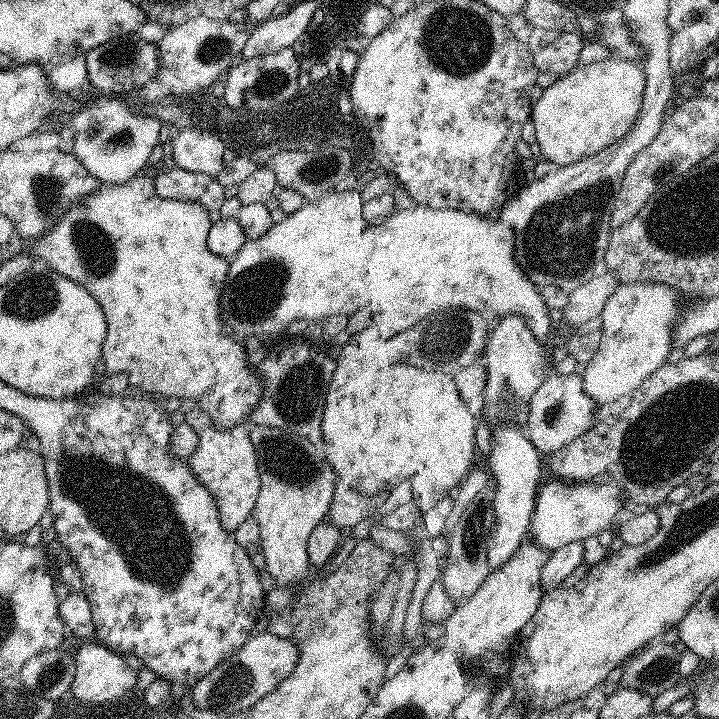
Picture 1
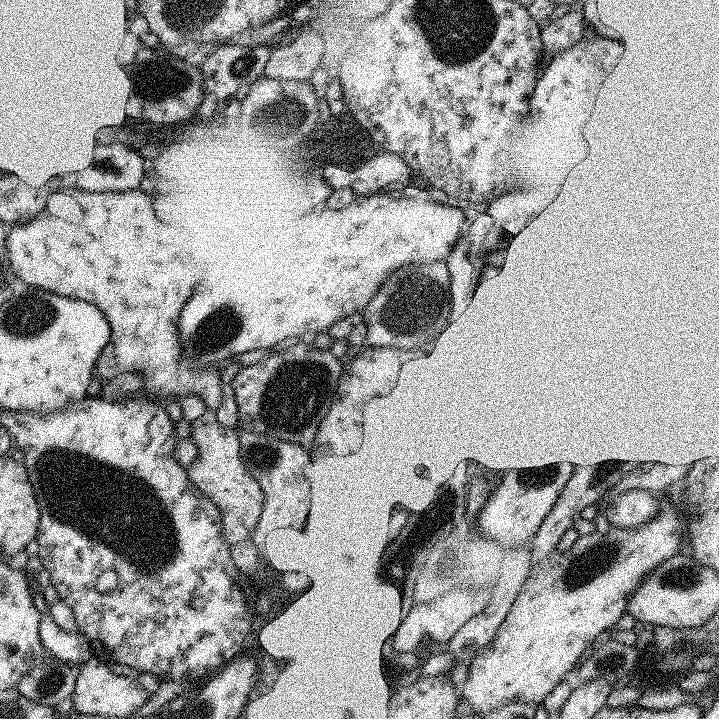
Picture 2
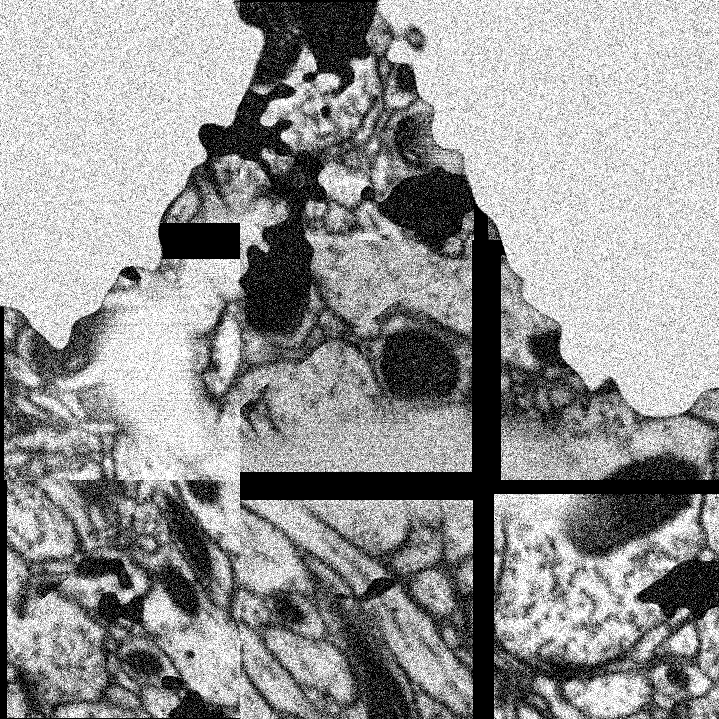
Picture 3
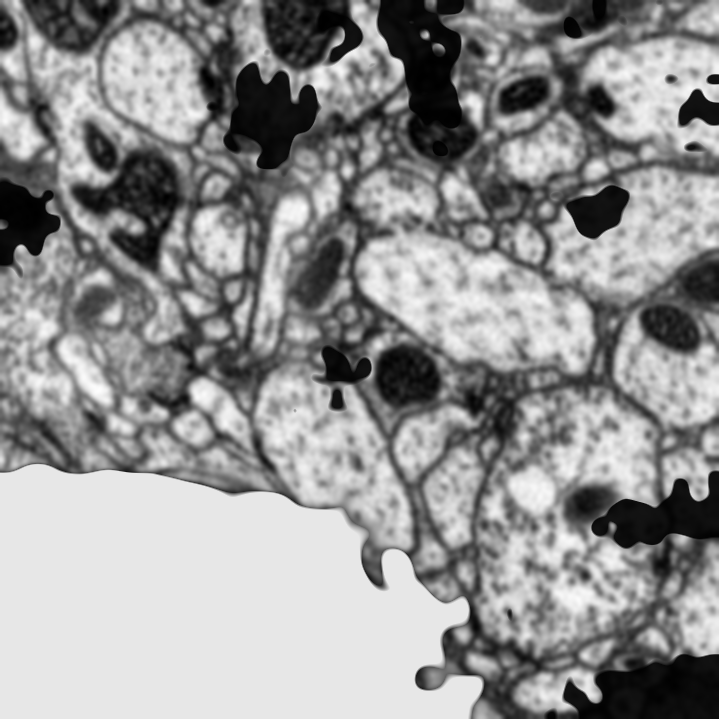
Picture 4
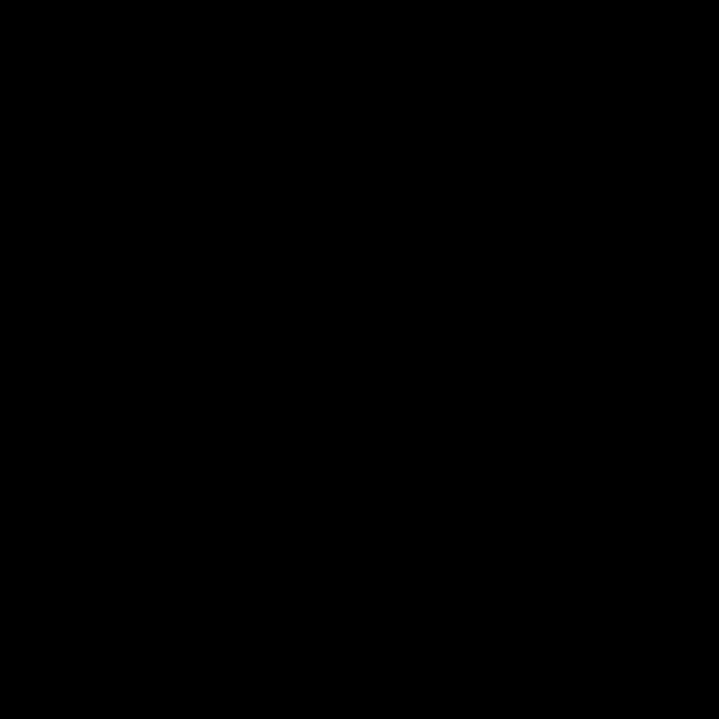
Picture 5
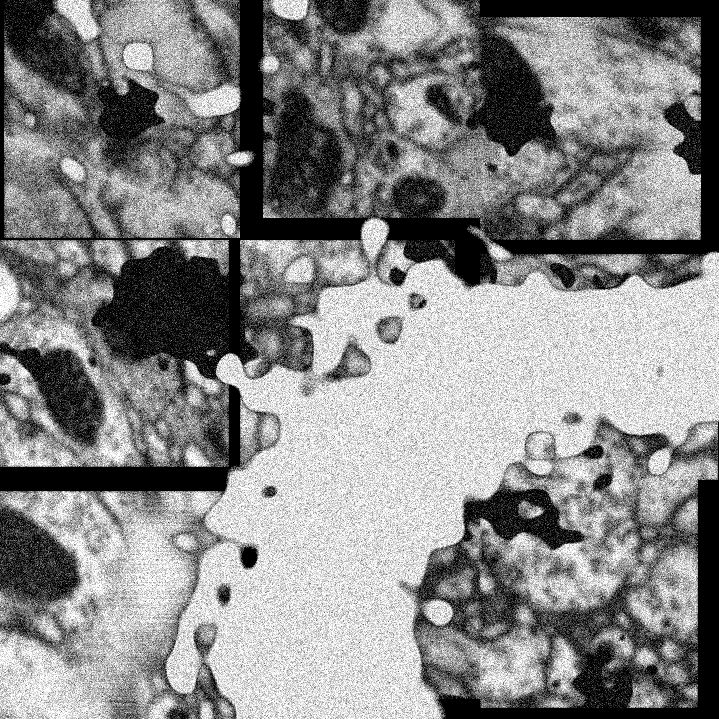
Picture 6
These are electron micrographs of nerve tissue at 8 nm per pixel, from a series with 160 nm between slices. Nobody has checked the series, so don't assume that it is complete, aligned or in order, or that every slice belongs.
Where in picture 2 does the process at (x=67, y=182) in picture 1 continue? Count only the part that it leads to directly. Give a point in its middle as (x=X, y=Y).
(x=11, y=200)

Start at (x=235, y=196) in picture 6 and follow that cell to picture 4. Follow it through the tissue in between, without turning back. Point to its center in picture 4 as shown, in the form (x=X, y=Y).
(x=219, y=235)

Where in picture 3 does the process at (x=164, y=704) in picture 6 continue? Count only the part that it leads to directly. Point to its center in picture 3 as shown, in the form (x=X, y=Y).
(x=145, y=662)

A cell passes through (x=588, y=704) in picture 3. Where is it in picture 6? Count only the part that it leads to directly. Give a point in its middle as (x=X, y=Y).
(x=511, y=668)

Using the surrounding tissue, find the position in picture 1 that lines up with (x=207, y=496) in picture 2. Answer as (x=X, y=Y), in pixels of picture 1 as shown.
(x=217, y=479)

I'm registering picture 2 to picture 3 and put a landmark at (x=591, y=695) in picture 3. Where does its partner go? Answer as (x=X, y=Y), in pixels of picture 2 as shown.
(x=144, y=689)

